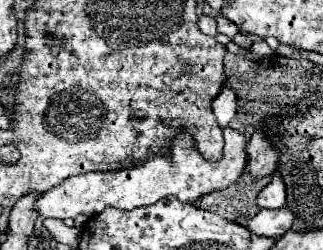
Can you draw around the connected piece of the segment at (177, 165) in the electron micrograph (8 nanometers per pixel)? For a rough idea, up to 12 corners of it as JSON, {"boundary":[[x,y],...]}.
{"boundary":[[223,129],[208,162],[190,134],[170,158],[80,174],[36,200],[40,218],[132,210],[228,188],[246,166],[244,134]]}

